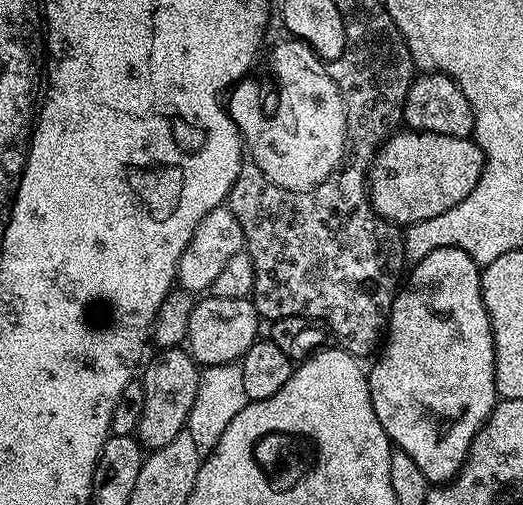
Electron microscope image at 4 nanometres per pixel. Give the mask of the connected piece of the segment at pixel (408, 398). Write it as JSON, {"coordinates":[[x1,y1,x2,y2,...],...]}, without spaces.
{"coordinates":[[458,247,435,249,430,251,430,255,426,255,426,259,415,262,411,268,412,274,408,277,408,289,405,289,405,287,401,288,393,299,386,328,388,334,382,348,379,350,379,353,381,352,380,358,373,363,372,369,370,365,367,370,368,390,370,391,370,399,374,407,374,415,378,415,378,423,382,423,388,440,392,442,393,446,406,451,406,455,410,455,410,459,414,459,414,463,418,463,418,471,422,471,422,475,426,475,426,479,430,483,447,483,459,473,464,465,464,460,468,458,468,452,472,446,472,440,476,438,476,432,484,426,484,420,490,416,492,408,496,406,498,400,494,335,492,334,492,324,482,299,482,283,480,282,482,269,474,259,470,259,470,255,466,255,466,251,462,251]]}

